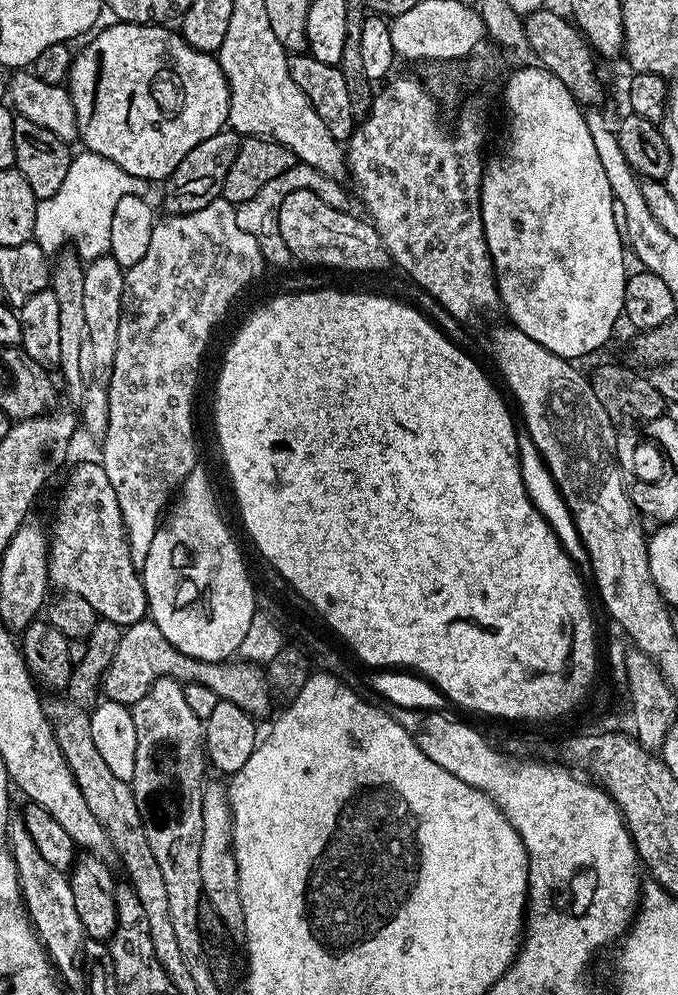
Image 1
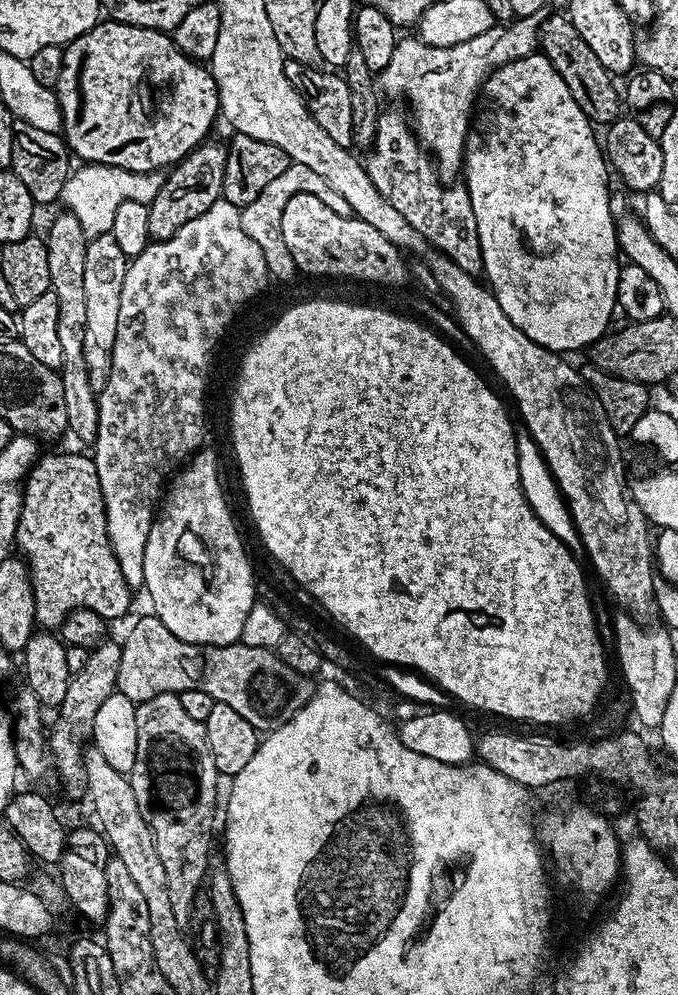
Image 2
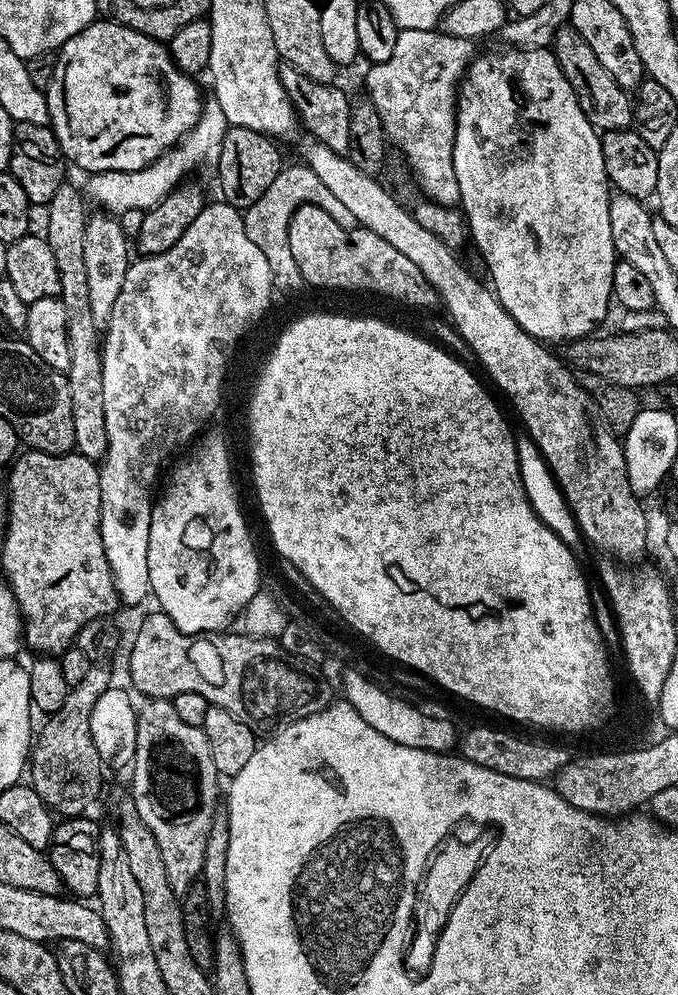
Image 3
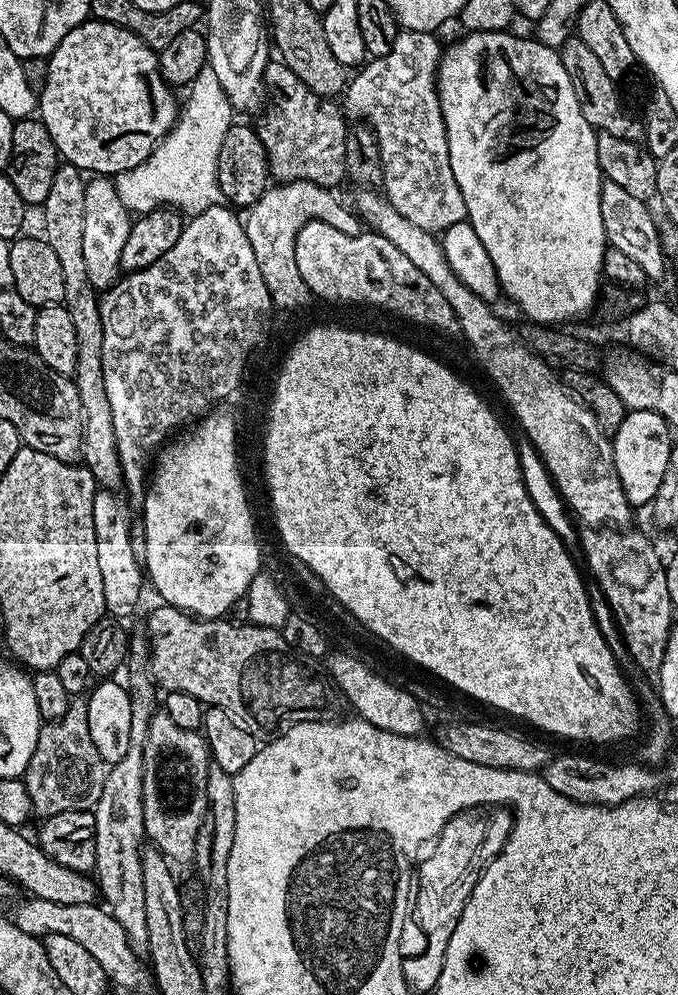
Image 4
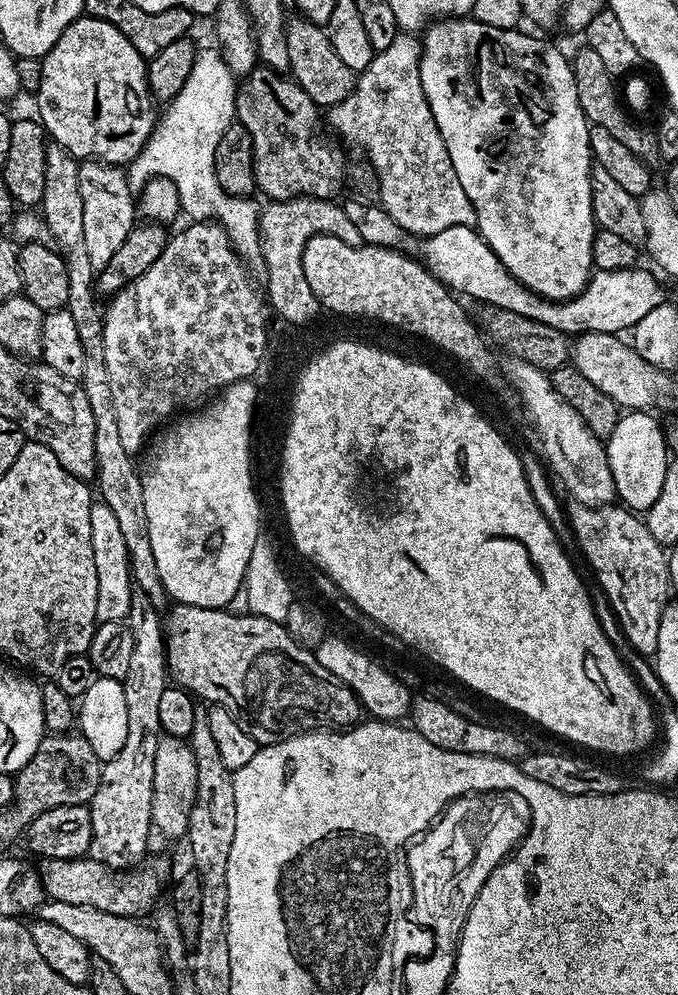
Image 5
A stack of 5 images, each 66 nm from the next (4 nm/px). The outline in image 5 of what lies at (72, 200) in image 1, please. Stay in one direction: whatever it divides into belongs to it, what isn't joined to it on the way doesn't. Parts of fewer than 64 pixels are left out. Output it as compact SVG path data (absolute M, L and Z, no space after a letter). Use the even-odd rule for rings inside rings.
M197 51L194 66L186 86L159 113L156 129L150 134L146 146L132 163L127 165L128 185L141 190L152 179L169 179L177 187L180 211L192 216L196 222L215 222L226 230L240 259L249 265L261 263L260 214L261 205L246 196L231 196L218 186L214 174L214 150L222 134L236 120L237 77L229 70L219 51ZM252 263L252 264L251 264Z

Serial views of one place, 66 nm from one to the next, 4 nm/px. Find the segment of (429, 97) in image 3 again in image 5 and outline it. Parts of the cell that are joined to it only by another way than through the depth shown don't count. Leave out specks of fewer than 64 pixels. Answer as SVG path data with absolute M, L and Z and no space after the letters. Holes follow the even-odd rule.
M401 31L394 42L390 42L386 50L377 52L370 66L357 75L356 89L326 112L327 127L332 127L345 145L364 148L363 155L378 174L380 204L384 211L394 218L400 229L405 233L413 232L417 238L450 230L450 226L470 228L476 223L474 206L470 198L466 198L466 190L462 190L458 174L454 174L450 154L446 154L446 142L442 142L442 134L438 134L438 122L434 122L434 114L430 114L430 102L426 102L426 94L422 90L421 47L421 41L413 33Z

